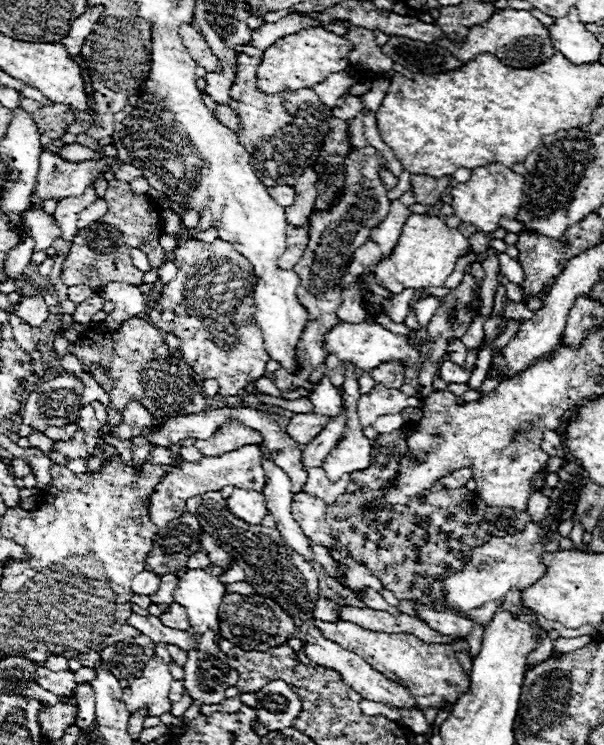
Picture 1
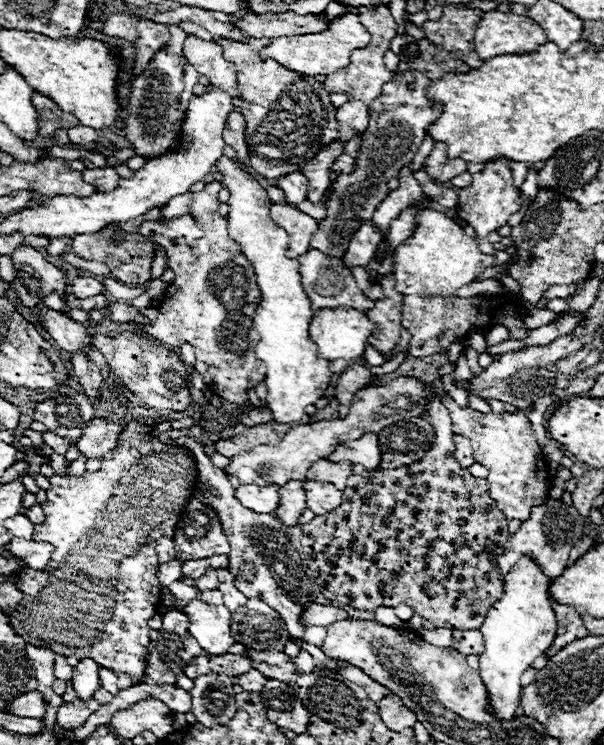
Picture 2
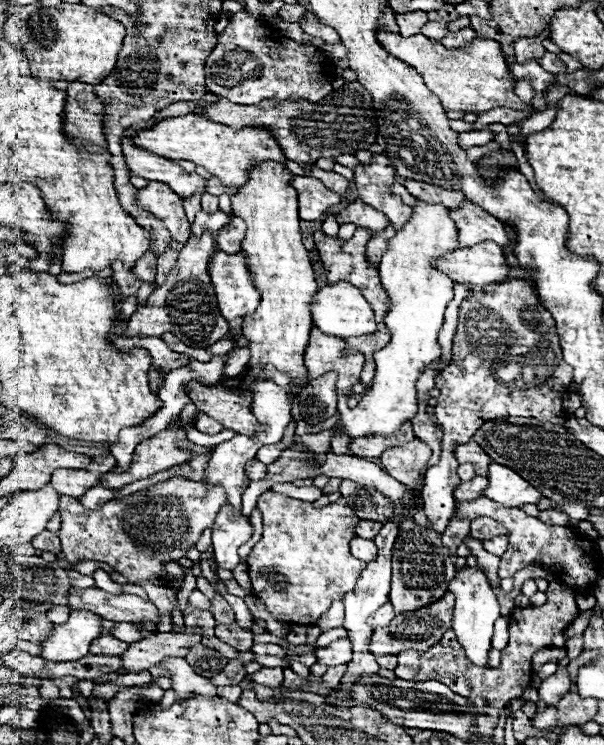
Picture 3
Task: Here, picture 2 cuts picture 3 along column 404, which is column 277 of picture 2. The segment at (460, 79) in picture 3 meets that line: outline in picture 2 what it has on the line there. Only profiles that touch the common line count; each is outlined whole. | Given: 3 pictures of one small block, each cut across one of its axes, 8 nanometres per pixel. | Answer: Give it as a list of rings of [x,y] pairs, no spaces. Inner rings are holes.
[[[346,14],[340,18],[334,18],[330,28],[320,32],[320,34],[298,34],[298,36],[280,36],[274,38],[266,48],[260,50],[260,58],[272,58],[278,64],[282,64],[288,70],[308,74],[308,76],[328,76],[338,72],[340,68],[350,64],[350,54],[356,48],[366,48],[370,44],[370,34],[366,28],[360,24],[356,14]]]

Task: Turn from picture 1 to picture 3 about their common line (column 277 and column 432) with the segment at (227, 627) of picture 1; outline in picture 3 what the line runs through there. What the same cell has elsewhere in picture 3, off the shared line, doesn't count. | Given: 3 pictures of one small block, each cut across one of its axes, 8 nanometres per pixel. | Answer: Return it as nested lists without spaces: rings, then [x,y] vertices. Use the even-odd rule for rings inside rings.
[[[446,592],[440,600],[432,602],[430,606],[424,606],[414,612],[398,614],[390,626],[374,630],[372,640],[370,640],[370,650],[376,656],[398,654],[402,650],[410,650],[410,648],[418,650],[418,652],[426,652],[428,648],[432,648],[432,644],[440,642],[440,638],[444,636],[446,630],[452,628],[452,610],[454,610],[454,596],[452,596],[452,592]]]

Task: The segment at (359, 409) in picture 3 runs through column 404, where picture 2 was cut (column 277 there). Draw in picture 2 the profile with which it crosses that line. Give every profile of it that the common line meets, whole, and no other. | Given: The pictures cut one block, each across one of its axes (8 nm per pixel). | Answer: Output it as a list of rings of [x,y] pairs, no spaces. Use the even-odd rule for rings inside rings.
[[[222,156],[216,162],[216,170],[224,176],[222,186],[230,190],[228,234],[232,240],[236,240],[240,252],[252,262],[258,276],[258,288],[262,292],[262,300],[252,322],[254,330],[260,334],[260,342],[256,344],[256,358],[266,364],[266,406],[270,408],[274,422],[296,424],[304,418],[306,406],[316,404],[316,400],[324,396],[332,378],[332,372],[328,370],[330,362],[318,358],[316,344],[308,334],[314,310],[302,288],[302,276],[298,272],[300,264],[298,260],[286,258],[288,234],[270,218],[272,200],[246,170],[246,166],[238,158],[230,160]]]

